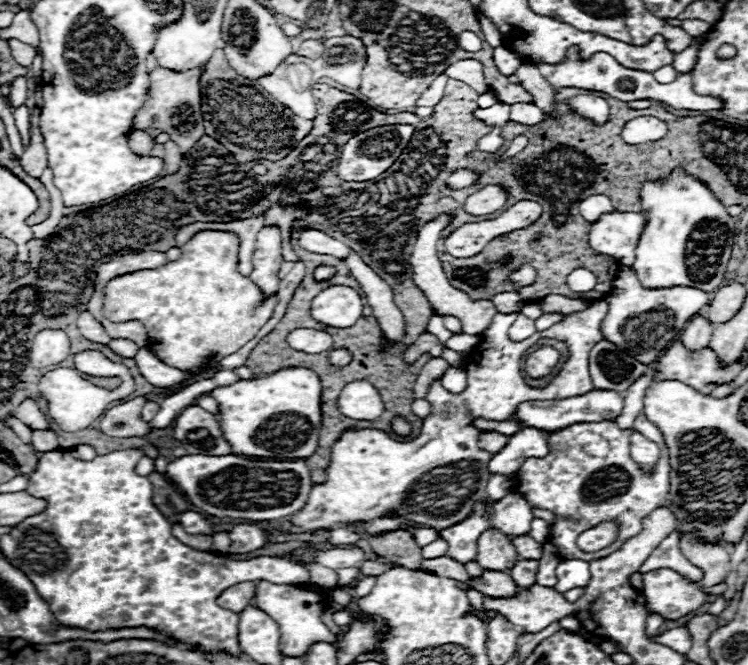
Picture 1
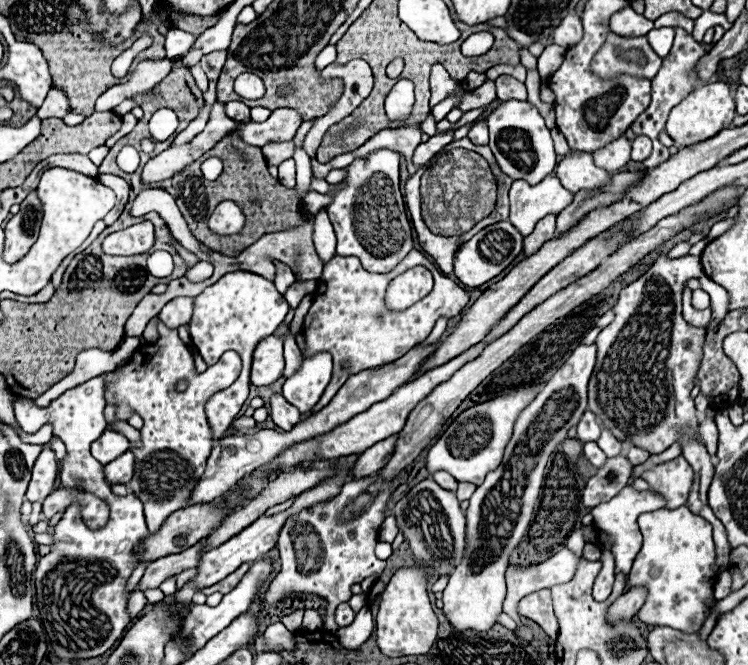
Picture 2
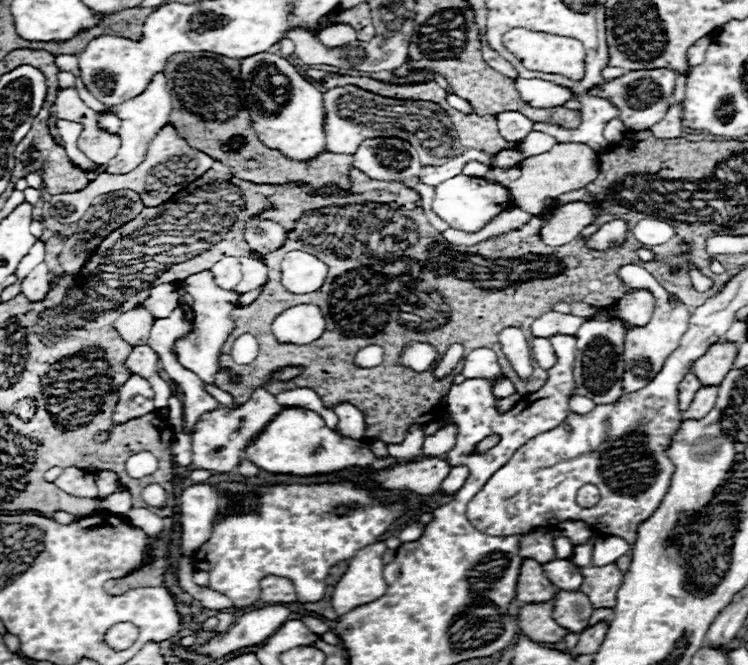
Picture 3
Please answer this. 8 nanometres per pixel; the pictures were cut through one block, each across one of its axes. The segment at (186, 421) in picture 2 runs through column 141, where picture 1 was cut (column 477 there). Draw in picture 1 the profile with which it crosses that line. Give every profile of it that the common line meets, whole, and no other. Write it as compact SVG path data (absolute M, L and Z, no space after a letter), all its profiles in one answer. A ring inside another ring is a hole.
M596 300L590 308L570 314L562 324L534 332L522 342L514 342L508 336L508 328L516 320L516 312L498 312L488 330L482 334L482 342L470 352L466 362L468 388L460 394L452 394L436 382L426 396L432 404L432 414L424 420L422 434L414 440L400 442L382 430L346 432L332 448L328 482L312 488L306 506L292 514L292 522L306 530L326 530L338 522L370 522L386 510L396 510L406 520L440 532L442 528L464 520L470 514L472 504L486 498L486 484L490 478L488 462L492 458L490 452L478 448L480 430L472 428L470 420L482 416L500 422L508 420L520 402L564 400L590 392L594 386L588 374L588 352L604 338L600 326L606 318L606 310L608 304L604 300ZM540 338L562 340L570 350L570 358L548 386L530 388L522 380L520 362L524 350Z

